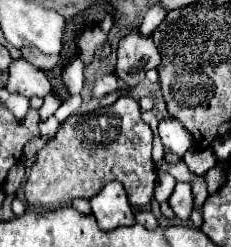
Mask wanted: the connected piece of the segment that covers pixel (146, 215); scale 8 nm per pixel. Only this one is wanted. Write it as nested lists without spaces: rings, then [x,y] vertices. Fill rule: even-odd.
[[[137,210],[137,212],[135,212],[135,220],[137,220],[139,224],[147,226],[147,230],[153,230],[155,226],[159,226],[159,222],[157,222],[157,218],[153,216],[151,210]]]

